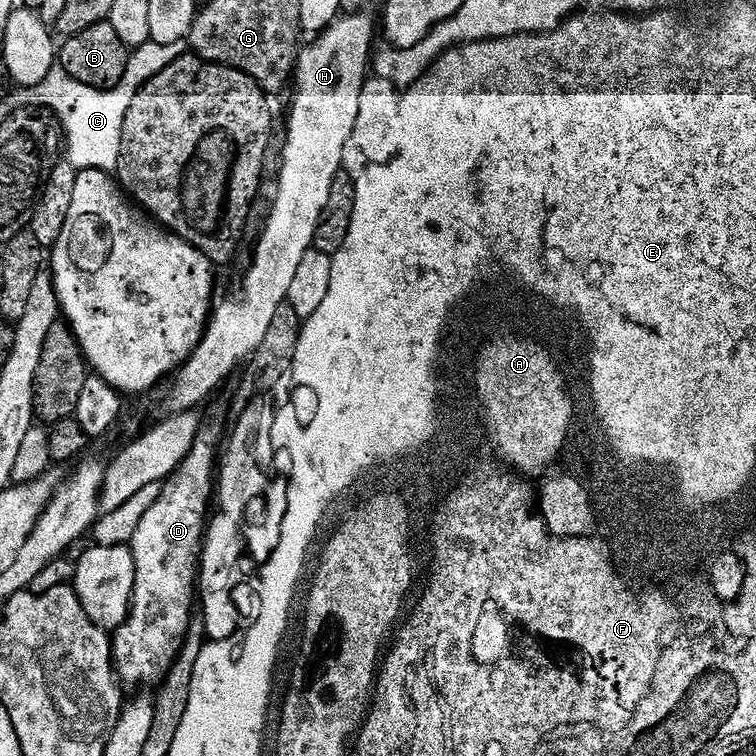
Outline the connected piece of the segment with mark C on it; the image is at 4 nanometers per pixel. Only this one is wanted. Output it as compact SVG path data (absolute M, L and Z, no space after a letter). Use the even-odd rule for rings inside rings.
M148 41L142 47L133 49L123 79L111 90L94 89L82 84L68 76L59 66L53 67L43 82L35 86L32 90L36 100L34 102L39 107L50 109L59 118L66 141L67 161L75 166L77 171L115 171L118 158L121 157L122 128L134 94L154 74L160 73L170 62L176 61L183 54L184 48L181 43L162 45Z

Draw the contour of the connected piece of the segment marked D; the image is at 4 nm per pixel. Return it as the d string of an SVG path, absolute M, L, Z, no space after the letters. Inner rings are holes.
M212 420L200 429L199 439L189 450L184 461L175 472L163 482L160 500L146 510L146 518L134 530L134 538L130 545L134 554L134 594L132 608L128 612L128 621L114 632L114 663L119 679L128 684L159 685L184 645L188 636L188 628L194 623L192 607L198 604L198 573L201 568L201 556L204 552L205 531L209 525L210 511L208 503L214 500L214 485L218 475L218 452L216 440L223 441L226 436L224 424L220 420Z

